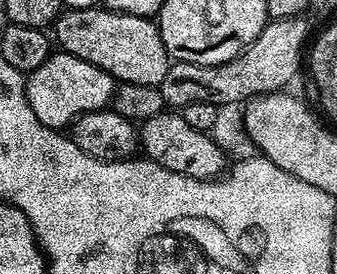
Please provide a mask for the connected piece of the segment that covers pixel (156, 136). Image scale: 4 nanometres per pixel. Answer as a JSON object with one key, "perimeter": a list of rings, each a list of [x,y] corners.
{"perimeter":[[[178,111],[158,112],[153,118],[142,121],[138,129],[142,155],[154,164],[160,164],[165,170],[173,170],[198,180],[214,180],[224,175],[228,167],[229,159],[223,153],[222,146],[214,140],[216,137],[201,130],[193,130],[193,126],[189,126],[189,122],[185,122]]]}

